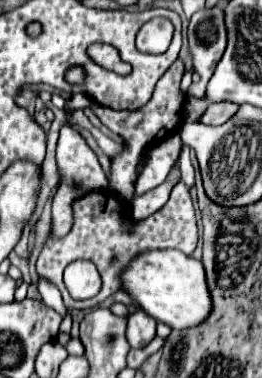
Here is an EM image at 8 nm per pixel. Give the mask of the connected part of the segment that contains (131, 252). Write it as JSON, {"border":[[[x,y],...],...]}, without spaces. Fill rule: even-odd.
{"border":[[[178,182],[172,188],[172,194],[170,194],[170,200],[166,206],[162,206],[156,214],[148,216],[146,220],[138,222],[138,230],[134,230],[134,234],[122,234],[124,214],[126,214],[126,206],[122,202],[118,202],[118,198],[114,198],[114,194],[110,194],[110,190],[92,192],[74,204],[74,226],[72,226],[70,234],[64,238],[48,238],[46,240],[46,244],[38,256],[36,270],[40,276],[52,280],[60,288],[68,310],[100,306],[108,296],[118,292],[122,286],[122,278],[120,278],[122,272],[138,254],[150,252],[150,250],[164,250],[164,248],[174,248],[184,254],[192,254],[198,244],[198,226],[196,226],[194,206],[192,206],[188,188],[182,182]],[[76,258],[92,260],[96,264],[96,268],[100,268],[102,290],[96,298],[78,302],[66,292],[66,286],[62,282],[62,272]]]}

